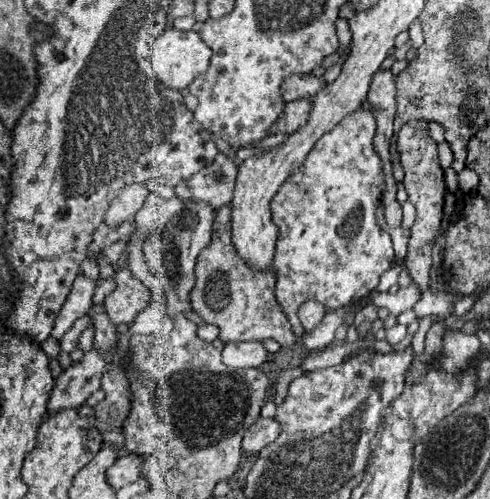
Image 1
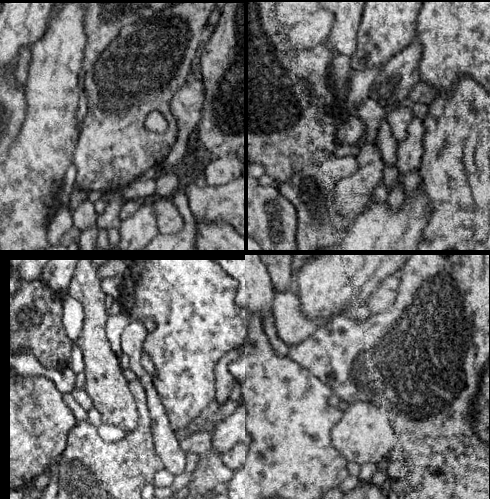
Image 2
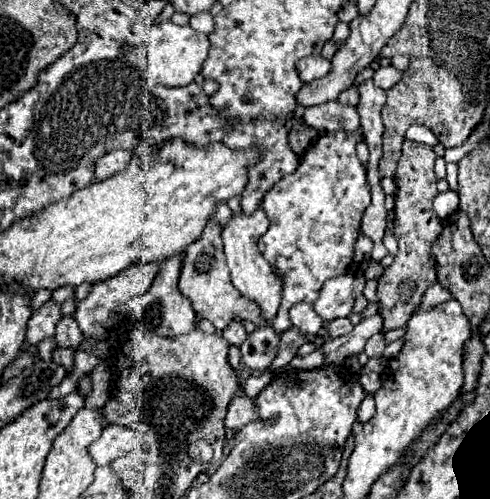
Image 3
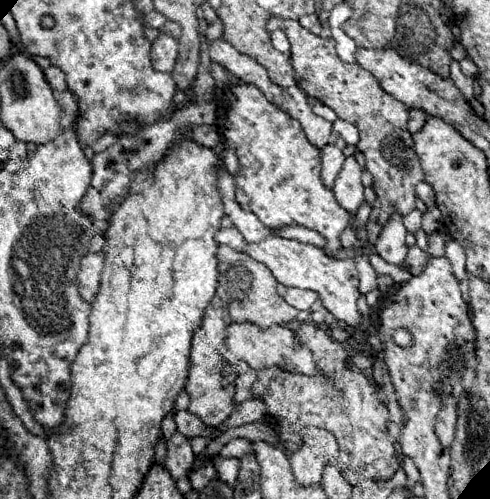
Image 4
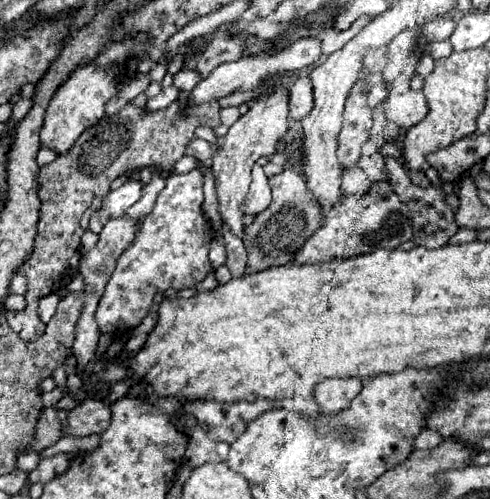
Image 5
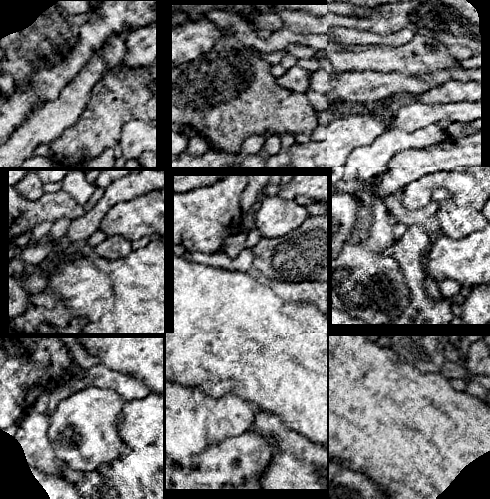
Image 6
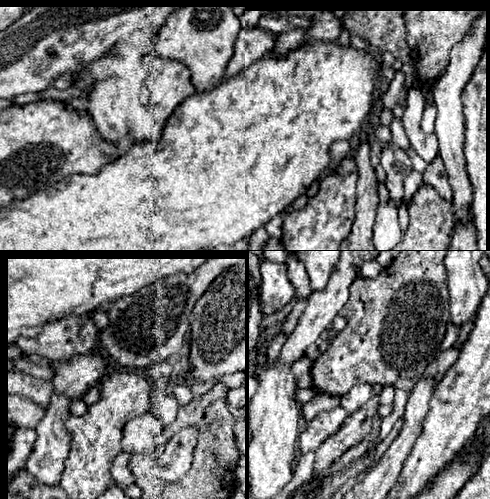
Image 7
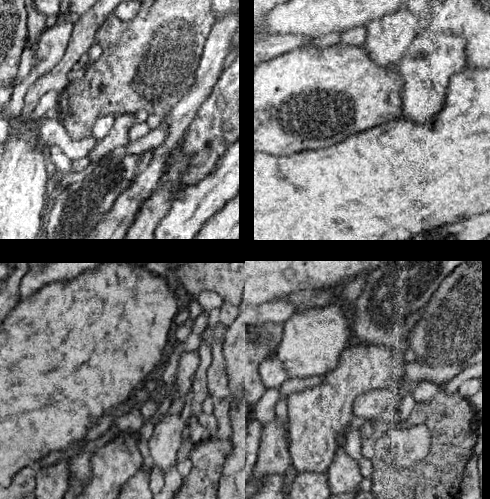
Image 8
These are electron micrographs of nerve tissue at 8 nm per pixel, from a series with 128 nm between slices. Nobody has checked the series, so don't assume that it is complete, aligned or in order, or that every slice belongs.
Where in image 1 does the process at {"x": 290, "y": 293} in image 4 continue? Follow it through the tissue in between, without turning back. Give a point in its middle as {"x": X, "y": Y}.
{"x": 253, "y": 354}

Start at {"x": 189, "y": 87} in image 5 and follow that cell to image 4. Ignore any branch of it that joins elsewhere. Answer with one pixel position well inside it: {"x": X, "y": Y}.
{"x": 418, "y": 258}

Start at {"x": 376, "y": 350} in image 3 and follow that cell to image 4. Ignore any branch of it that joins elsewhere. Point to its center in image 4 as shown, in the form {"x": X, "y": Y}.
{"x": 412, "y": 221}

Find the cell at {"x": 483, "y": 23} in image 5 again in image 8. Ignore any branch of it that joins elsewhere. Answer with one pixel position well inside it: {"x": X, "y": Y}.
{"x": 344, "y": 476}

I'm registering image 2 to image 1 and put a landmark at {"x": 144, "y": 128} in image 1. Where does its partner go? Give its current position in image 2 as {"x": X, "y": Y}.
{"x": 381, "y": 362}

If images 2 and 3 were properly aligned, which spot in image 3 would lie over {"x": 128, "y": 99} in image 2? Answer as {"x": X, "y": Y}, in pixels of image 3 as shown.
{"x": 298, "y": 437}

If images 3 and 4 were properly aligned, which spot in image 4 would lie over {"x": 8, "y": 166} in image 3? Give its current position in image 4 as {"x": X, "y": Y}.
{"x": 33, "y": 362}

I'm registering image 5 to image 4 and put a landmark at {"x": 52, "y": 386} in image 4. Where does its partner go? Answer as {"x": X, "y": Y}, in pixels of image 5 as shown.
{"x": 452, "y": 370}

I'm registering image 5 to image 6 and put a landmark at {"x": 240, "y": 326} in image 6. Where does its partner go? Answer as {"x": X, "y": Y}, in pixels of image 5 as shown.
{"x": 272, "y": 314}

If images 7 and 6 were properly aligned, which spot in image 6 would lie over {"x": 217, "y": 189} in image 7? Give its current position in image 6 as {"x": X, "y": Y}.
{"x": 219, "y": 321}

